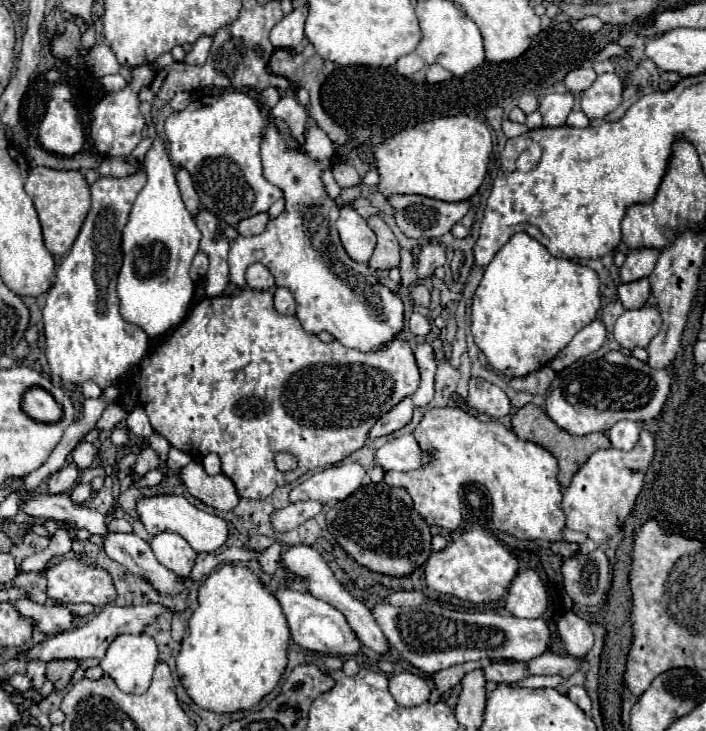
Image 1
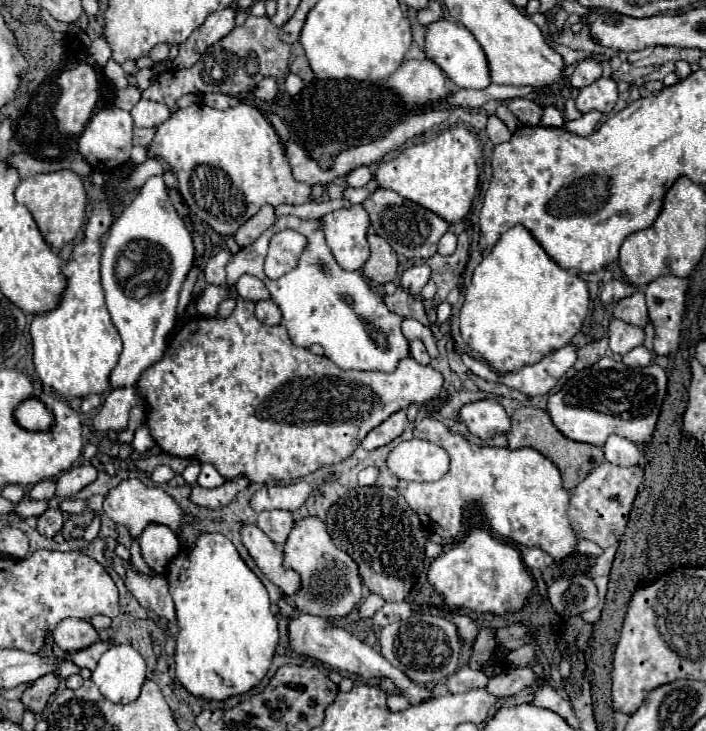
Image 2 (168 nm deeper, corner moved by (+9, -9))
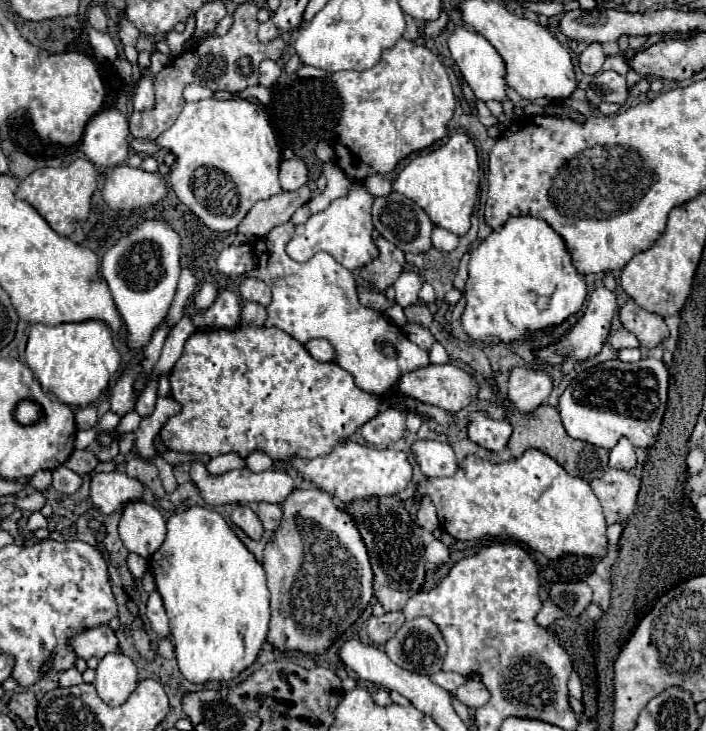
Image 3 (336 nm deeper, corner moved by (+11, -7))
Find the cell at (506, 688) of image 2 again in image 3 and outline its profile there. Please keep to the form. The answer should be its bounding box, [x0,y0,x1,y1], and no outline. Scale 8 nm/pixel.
[457,678,491,708]

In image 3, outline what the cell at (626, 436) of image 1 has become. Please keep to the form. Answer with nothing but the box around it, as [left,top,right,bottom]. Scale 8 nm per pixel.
[609,438,637,470]

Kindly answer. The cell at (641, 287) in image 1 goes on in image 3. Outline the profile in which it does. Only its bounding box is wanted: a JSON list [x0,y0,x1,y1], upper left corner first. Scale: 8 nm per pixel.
[619,298,667,348]

